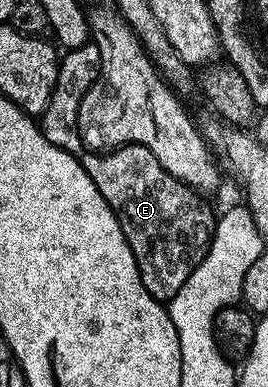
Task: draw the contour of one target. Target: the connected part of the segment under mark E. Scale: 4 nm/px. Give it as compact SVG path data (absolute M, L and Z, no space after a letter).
M93 44L65 51L61 55L54 91L48 102L48 108L40 116L42 135L52 144L56 144L56 148L67 150L72 157L78 159L84 172L88 172L88 176L92 176L92 184L96 184L96 188L100 188L100 196L104 196L104 200L108 200L108 208L112 208L112 212L120 224L120 232L124 232L124 240L128 240L128 248L132 248L132 256L136 260L136 268L140 272L140 280L144 284L144 288L148 288L152 297L166 304L176 296L176 292L180 292L180 288L184 288L188 276L192 276L192 272L209 252L216 214L202 203L203 195L201 193L196 192L193 186L185 186L180 180L172 177L162 167L160 160L156 160L156 156L152 156L152 152L148 152L148 148L122 144L117 150L109 152L95 152L86 149L82 143L82 135L78 133L75 110L84 91L98 81L101 68L100 48Z

